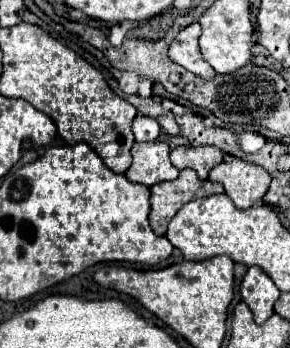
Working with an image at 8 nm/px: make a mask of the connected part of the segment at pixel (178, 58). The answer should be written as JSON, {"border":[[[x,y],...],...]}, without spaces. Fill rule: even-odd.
{"border":[[[198,22],[180,30],[178,36],[174,38],[174,42],[170,44],[170,54],[168,56],[176,64],[184,66],[188,72],[200,76],[202,80],[212,80],[216,76],[216,72],[210,68],[210,64],[200,54],[200,46],[198,46],[200,32],[202,30],[200,30]]]}

